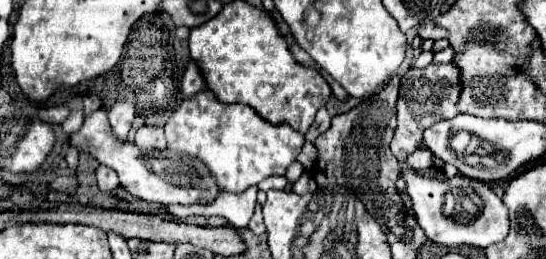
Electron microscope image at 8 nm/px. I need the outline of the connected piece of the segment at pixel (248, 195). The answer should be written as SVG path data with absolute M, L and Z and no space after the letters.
M252 185L242 193L222 193L214 203L210 205L170 205L164 207L166 215L172 215L176 221L184 219L190 215L202 215L204 217L220 216L228 219L228 223L236 229L248 227L248 221L254 213L256 205L256 193L258 187Z

